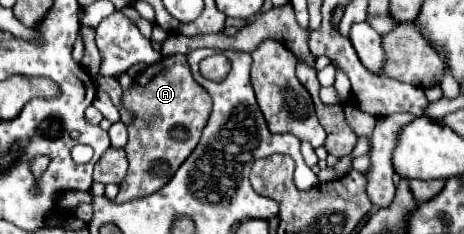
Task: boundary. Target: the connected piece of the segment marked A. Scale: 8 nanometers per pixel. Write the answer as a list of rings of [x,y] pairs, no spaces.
[[[185,55],[163,57],[159,63],[145,67],[133,87],[123,95],[123,103],[135,113],[135,121],[129,125],[129,141],[125,145],[129,171],[119,185],[117,203],[145,197],[169,183],[179,165],[199,143],[201,129],[211,113],[211,97],[191,77]]]

